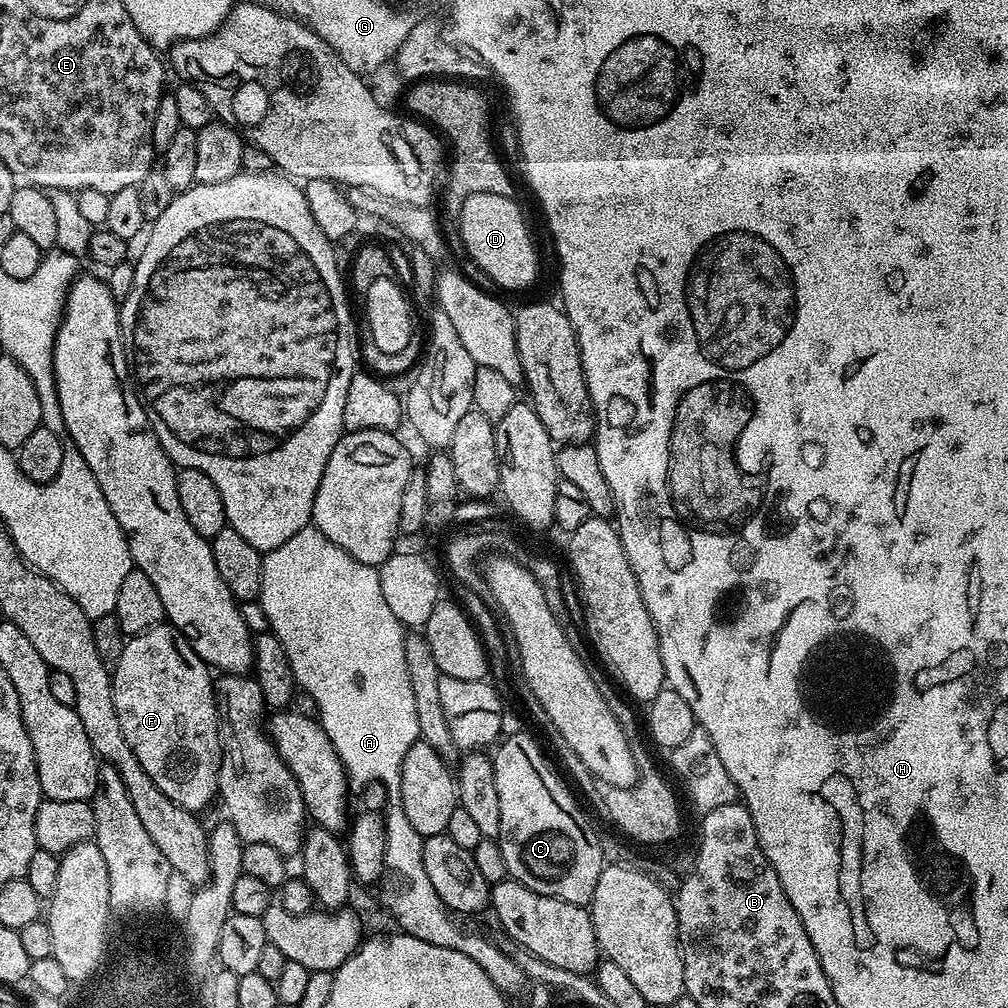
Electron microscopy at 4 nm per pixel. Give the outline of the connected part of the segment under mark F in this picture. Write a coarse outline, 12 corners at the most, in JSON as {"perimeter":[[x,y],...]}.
{"perimeter":[[177,628],[125,639],[118,726],[188,812],[218,796],[214,676]]}

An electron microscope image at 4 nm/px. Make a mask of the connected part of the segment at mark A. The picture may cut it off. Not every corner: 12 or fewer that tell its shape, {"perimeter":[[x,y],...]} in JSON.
{"perimeter":[[315,526],[258,599],[349,785],[420,739],[379,571]]}

